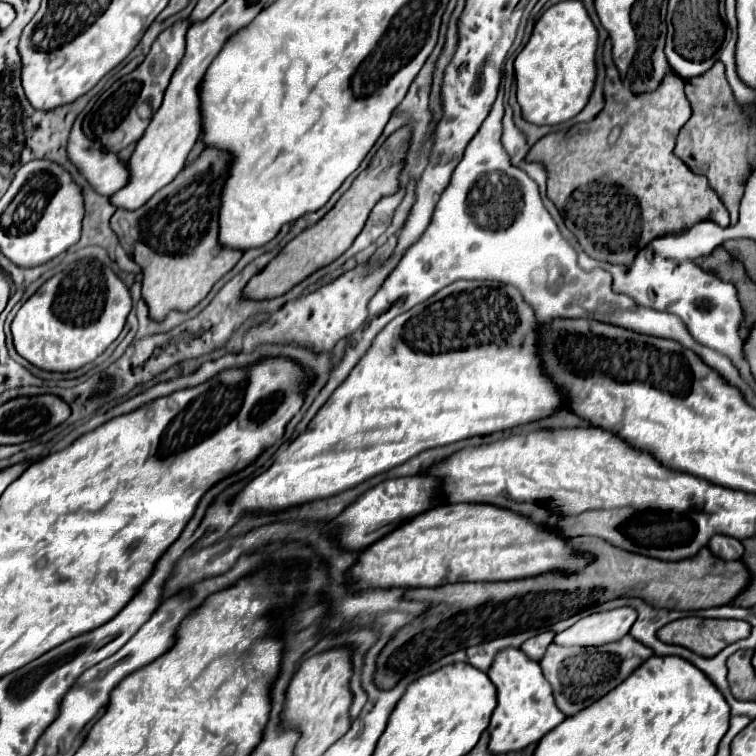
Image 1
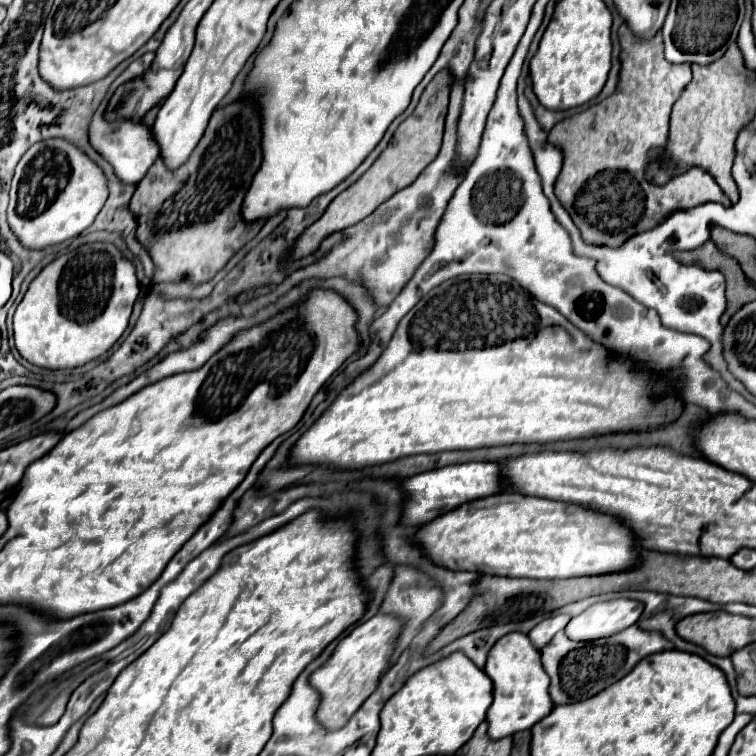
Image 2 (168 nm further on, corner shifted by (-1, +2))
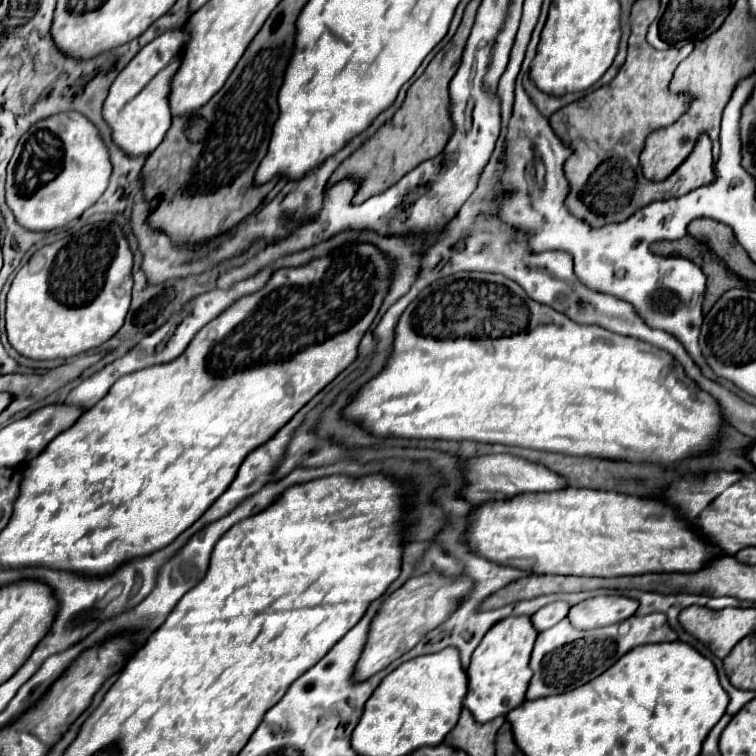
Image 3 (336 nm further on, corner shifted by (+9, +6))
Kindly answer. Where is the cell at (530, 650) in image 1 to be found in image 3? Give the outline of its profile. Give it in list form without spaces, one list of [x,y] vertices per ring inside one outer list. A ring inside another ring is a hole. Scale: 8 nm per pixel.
[[[553,602],[549,606],[543,606],[541,610],[537,610],[533,616],[531,616],[531,622],[533,622],[533,628],[537,632],[543,632],[551,626],[555,626],[559,620],[563,620],[569,612],[569,604],[567,602]]]

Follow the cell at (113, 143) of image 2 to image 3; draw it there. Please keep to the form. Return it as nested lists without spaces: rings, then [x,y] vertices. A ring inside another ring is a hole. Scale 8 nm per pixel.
[[[171,30],[157,36],[139,54],[117,74],[115,82],[109,88],[109,94],[103,104],[103,120],[111,128],[113,142],[121,148],[121,152],[129,158],[147,156],[157,148],[171,126],[169,114],[169,82],[179,68],[181,62],[181,48],[185,46],[185,30]]]

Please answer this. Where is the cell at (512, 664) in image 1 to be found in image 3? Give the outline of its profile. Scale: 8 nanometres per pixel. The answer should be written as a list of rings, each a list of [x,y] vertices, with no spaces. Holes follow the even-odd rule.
[[[509,616],[497,622],[481,640],[471,656],[469,674],[469,694],[465,698],[465,708],[471,710],[477,722],[485,724],[497,716],[507,716],[509,710],[519,708],[525,702],[525,694],[531,682],[529,656],[537,632],[531,626],[529,616]]]

